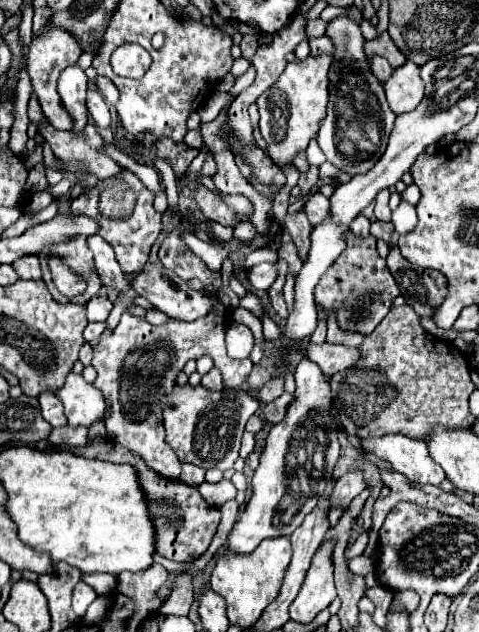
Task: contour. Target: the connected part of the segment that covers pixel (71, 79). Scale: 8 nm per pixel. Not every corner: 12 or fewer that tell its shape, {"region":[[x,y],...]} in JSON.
{"region":[[78,64],[58,80],[62,102],[74,118],[74,130],[88,122],[88,78]]}

